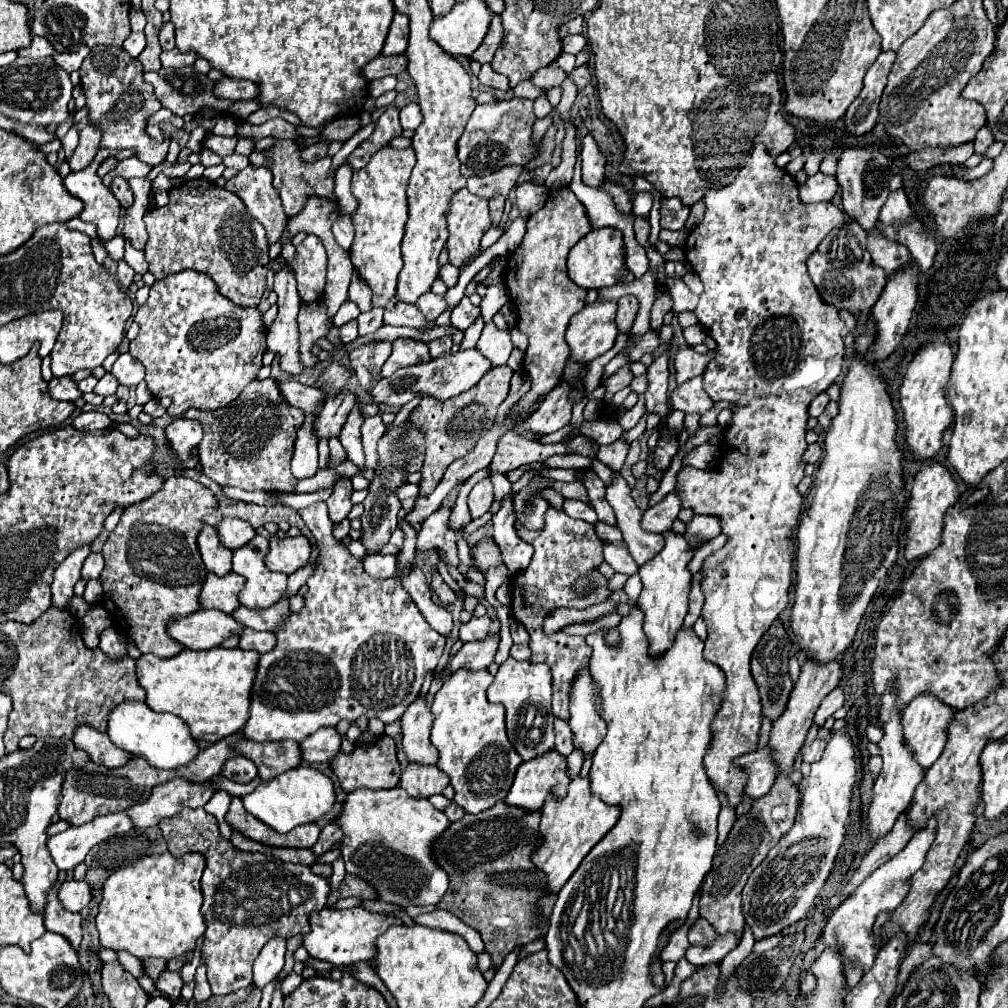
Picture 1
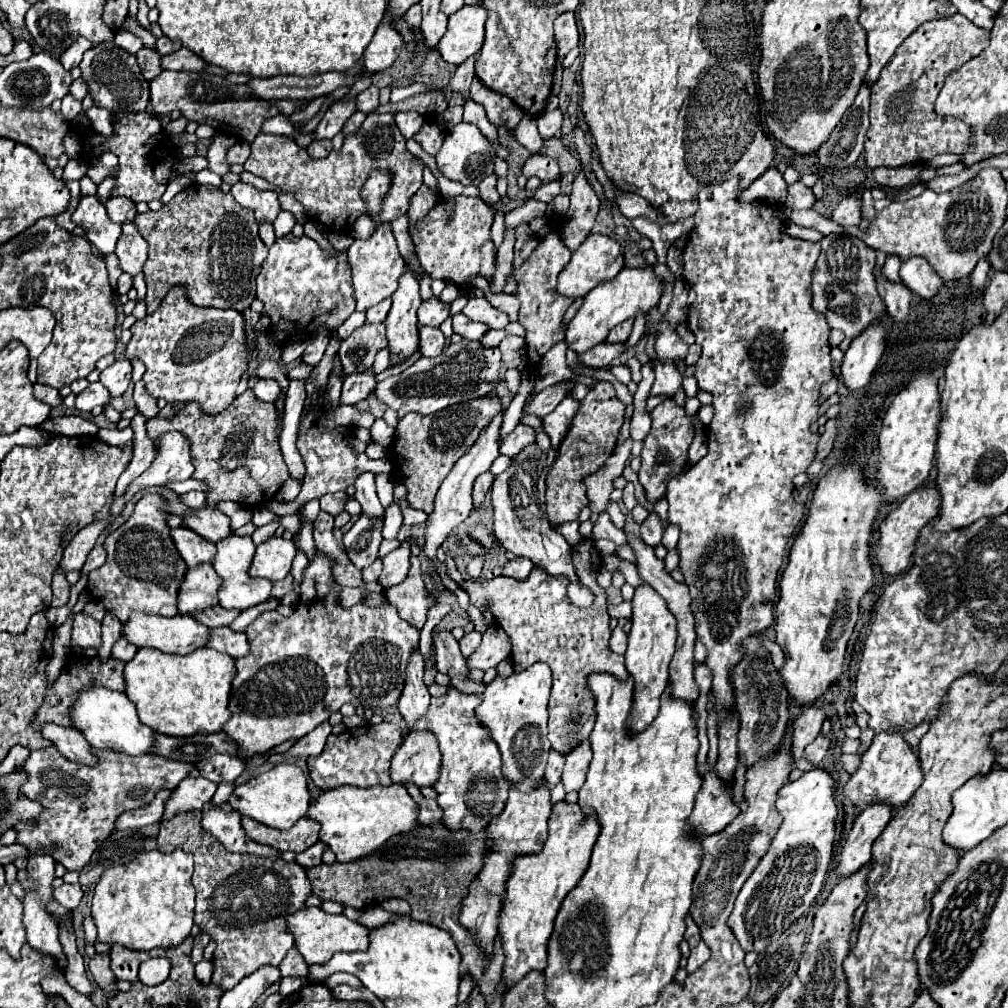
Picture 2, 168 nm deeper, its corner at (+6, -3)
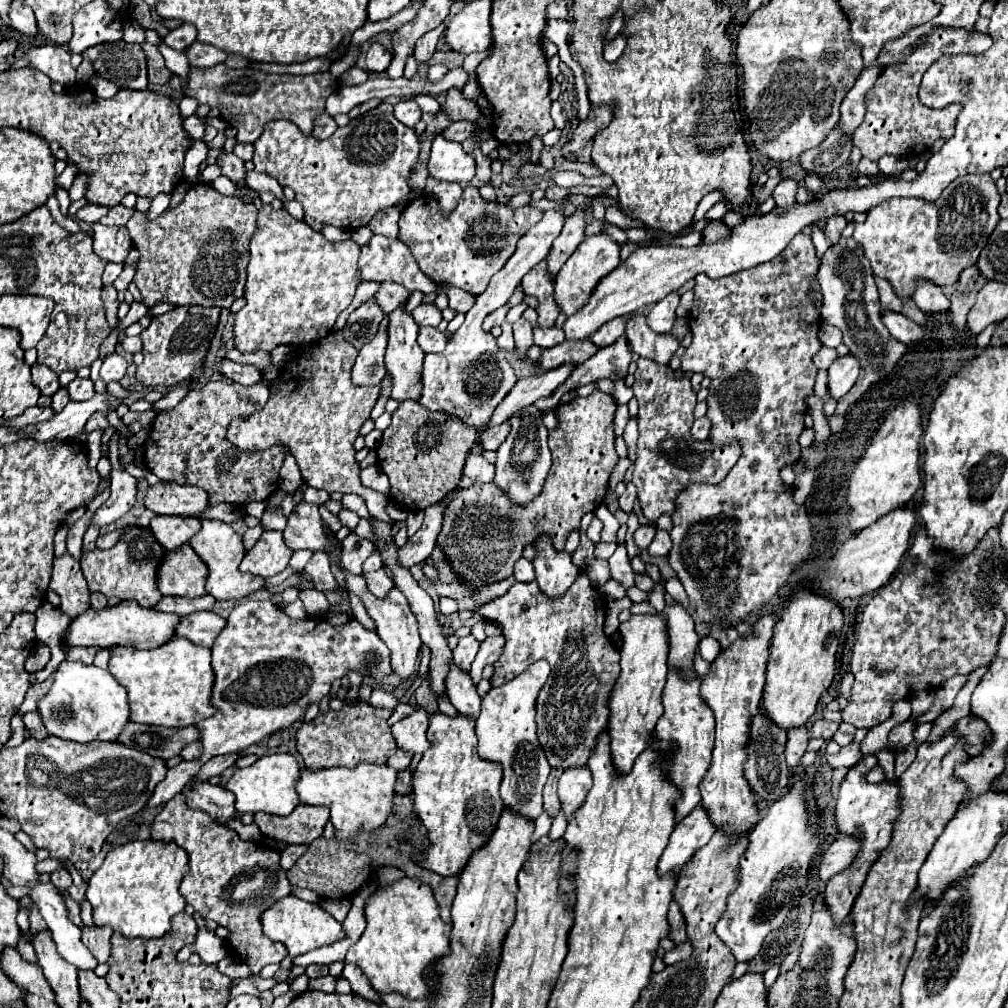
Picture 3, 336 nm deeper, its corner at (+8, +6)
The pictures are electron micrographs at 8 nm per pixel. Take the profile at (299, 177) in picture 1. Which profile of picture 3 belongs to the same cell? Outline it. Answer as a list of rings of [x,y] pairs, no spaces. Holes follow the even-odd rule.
[[[382,102],[366,114],[338,128],[330,138],[316,140],[298,130],[288,120],[264,124],[260,138],[254,142],[254,170],[264,172],[290,186],[304,208],[304,222],[320,230],[322,224],[340,228],[360,228],[382,208],[398,204],[410,194],[410,170],[420,156],[420,142],[414,128],[404,126],[392,114],[392,106]]]

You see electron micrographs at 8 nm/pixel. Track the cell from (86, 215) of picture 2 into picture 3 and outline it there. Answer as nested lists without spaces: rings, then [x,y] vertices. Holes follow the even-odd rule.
[[[94,222],[92,238],[94,238],[94,252],[108,262],[122,264],[132,248],[132,240],[130,240],[126,228],[112,228],[112,226]]]

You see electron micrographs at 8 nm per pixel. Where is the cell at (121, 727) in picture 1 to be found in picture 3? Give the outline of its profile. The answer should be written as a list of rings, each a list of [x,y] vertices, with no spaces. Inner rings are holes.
[[[62,662],[48,694],[40,700],[38,712],[52,736],[74,742],[116,740],[130,722],[128,694],[108,670],[86,666],[82,662]]]

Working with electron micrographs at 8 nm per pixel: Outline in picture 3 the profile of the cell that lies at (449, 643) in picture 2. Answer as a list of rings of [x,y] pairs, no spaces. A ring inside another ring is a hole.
[[[454,660],[448,662],[448,676],[446,676],[446,692],[454,708],[462,714],[480,714],[480,696],[476,692],[476,684],[472,682],[470,674],[464,672]]]

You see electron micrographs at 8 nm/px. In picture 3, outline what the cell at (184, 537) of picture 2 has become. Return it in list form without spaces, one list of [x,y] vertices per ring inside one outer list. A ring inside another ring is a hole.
[[[156,516],[150,522],[152,532],[156,534],[156,540],[166,550],[178,550],[180,546],[188,544],[194,534],[200,532],[200,520],[198,518],[168,518],[168,516]]]

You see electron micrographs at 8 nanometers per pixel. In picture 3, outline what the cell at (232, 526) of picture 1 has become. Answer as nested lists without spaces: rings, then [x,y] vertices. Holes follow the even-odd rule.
[[[166,482],[150,486],[146,494],[146,508],[156,514],[198,518],[204,510],[210,508],[210,502],[208,494],[198,486],[180,486]]]

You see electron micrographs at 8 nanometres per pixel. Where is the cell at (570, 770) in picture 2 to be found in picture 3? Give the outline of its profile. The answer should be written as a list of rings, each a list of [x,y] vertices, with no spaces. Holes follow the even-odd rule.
[[[572,766],[564,770],[558,782],[558,796],[564,806],[566,818],[570,818],[572,810],[576,810],[580,802],[584,802],[590,786],[592,786],[592,776],[588,766]]]

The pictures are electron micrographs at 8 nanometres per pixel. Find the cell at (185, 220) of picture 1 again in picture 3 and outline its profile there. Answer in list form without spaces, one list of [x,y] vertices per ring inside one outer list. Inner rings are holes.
[[[208,184],[192,186],[178,206],[166,208],[156,220],[148,220],[148,212],[134,210],[126,228],[142,252],[134,276],[142,302],[148,308],[162,302],[230,308],[246,290],[248,244],[258,230],[256,218],[258,210],[252,204],[224,196]]]

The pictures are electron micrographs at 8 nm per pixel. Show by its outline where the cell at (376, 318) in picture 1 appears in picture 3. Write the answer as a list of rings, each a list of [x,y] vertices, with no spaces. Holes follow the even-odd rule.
[[[382,282],[374,300],[380,306],[380,310],[384,314],[388,314],[388,312],[396,310],[396,306],[402,306],[408,300],[408,296],[410,296],[410,292],[404,290],[404,286],[392,284],[392,282]]]

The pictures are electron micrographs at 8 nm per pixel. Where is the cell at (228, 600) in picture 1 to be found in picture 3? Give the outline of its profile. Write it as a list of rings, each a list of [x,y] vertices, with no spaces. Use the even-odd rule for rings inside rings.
[[[192,546],[168,552],[164,566],[160,566],[160,592],[164,596],[186,596],[196,598],[206,594],[208,568]]]

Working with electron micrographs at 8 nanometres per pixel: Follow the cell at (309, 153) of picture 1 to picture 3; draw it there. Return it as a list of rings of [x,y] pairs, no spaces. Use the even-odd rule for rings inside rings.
[[[322,114],[320,118],[316,118],[316,122],[314,122],[314,136],[318,138],[318,140],[326,140],[328,136],[332,136],[334,132],[336,132],[336,122],[334,122],[334,118],[332,116],[328,116],[328,114]]]

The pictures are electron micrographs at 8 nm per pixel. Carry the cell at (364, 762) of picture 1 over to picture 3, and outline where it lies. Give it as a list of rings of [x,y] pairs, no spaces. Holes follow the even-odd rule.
[[[350,702],[340,712],[330,710],[328,714],[318,714],[312,722],[302,724],[296,734],[298,752],[310,770],[322,768],[354,768],[362,762],[368,764],[386,764],[386,760],[396,752],[396,742],[390,734],[388,718],[392,710],[388,708],[374,708],[364,702]]]

